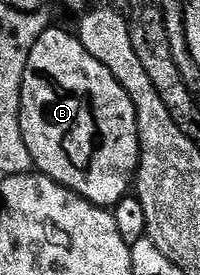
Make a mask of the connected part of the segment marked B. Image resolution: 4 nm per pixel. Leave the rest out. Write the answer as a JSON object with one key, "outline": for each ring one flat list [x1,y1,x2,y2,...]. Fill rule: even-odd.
{"outline":[[49,26,41,34,41,38,37,38,37,42,29,54,29,62,25,66,25,74,23,75,23,85,19,95,19,125,21,126,21,138,29,150,34,167,44,176,53,178,61,186,73,190,89,202,106,209,119,203,120,199,132,191,139,171,139,131,137,130,135,107,129,94,121,86,121,82,117,82,117,78,105,66,101,66,101,62,97,62,97,58,93,58,93,54,89,54,89,50,85,50,85,46,74,31,66,32,63,28]]}

